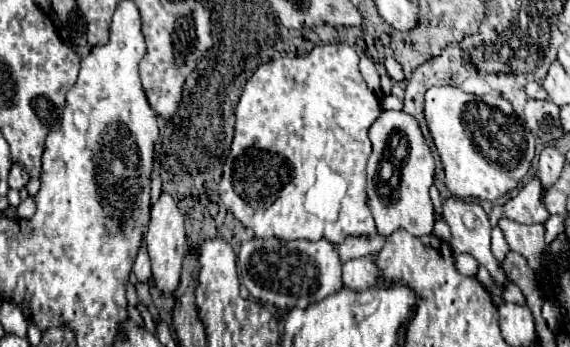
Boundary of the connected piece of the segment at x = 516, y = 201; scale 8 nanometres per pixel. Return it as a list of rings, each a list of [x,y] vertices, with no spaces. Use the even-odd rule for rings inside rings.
[[[531,179],[517,197],[509,199],[507,203],[503,205],[495,205],[489,213],[489,221],[491,227],[497,225],[497,221],[501,217],[507,217],[511,221],[517,221],[517,223],[525,223],[525,225],[535,225],[535,223],[545,223],[549,219],[549,213],[543,209],[541,205],[541,183],[539,179]]]

